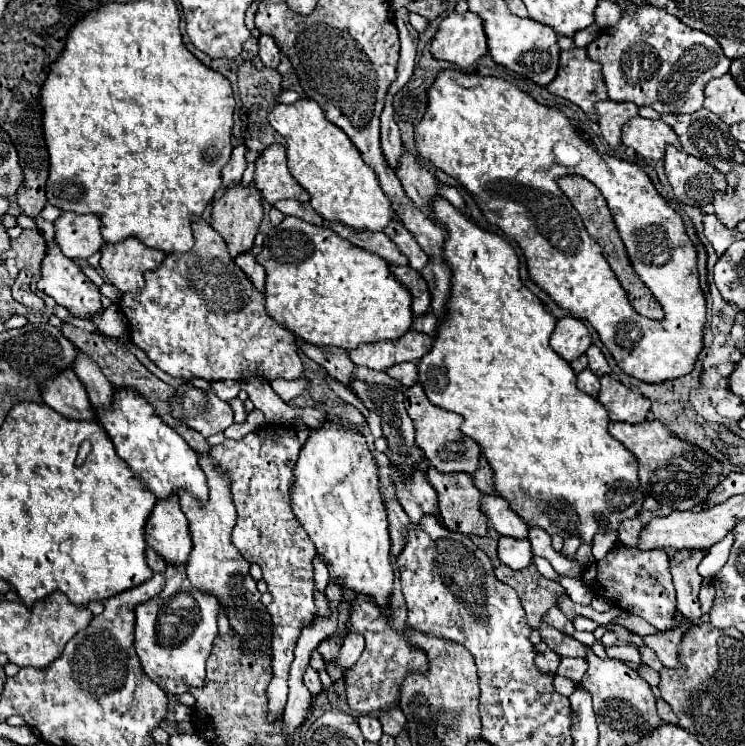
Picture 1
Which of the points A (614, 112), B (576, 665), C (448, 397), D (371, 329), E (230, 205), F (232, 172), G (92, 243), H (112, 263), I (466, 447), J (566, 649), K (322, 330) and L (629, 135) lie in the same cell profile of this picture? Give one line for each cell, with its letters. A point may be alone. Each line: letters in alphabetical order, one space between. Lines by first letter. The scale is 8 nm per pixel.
A
B
C
D K
E
F
G
H
I
J
L

